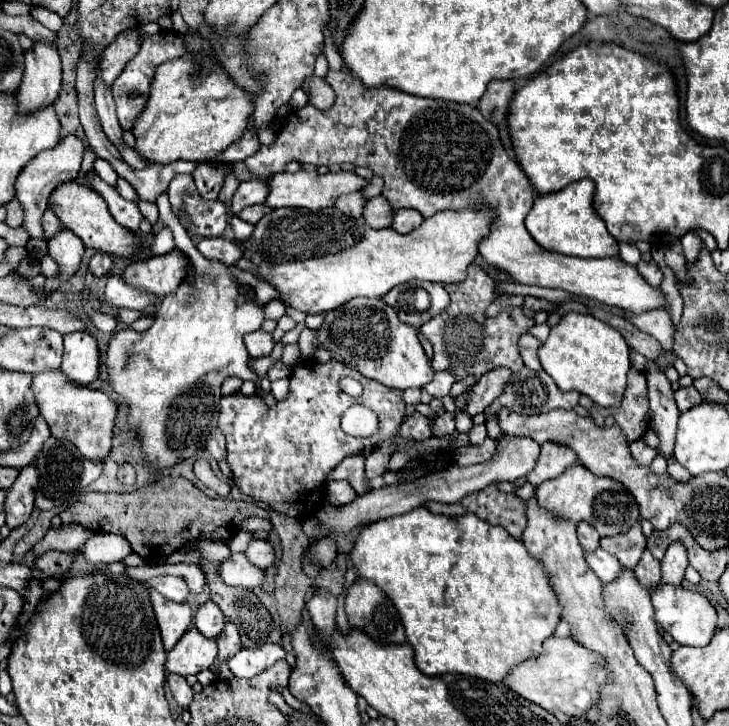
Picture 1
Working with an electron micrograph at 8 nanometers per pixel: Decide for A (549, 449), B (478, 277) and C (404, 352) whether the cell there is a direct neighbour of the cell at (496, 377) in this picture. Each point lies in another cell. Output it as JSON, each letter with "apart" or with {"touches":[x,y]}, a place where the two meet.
{"A":"apart","B":{"touches":[491,370]},"C":"apart"}

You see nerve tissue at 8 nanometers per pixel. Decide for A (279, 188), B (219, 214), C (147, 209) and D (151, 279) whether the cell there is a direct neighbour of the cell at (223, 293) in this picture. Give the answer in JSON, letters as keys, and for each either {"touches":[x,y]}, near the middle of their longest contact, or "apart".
{"A":"apart","B":{"touches":[176,214]},"C":{"touches":[159,213]},"D":{"touches":[183,252]}}

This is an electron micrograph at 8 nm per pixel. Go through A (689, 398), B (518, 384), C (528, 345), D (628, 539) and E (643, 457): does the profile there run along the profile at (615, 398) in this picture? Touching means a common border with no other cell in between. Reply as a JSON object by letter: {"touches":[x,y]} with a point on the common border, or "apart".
{"A":"apart","B":{"touches":[557,384]},"C":{"touches":[539,357]},"D":"apart","E":"apart"}

